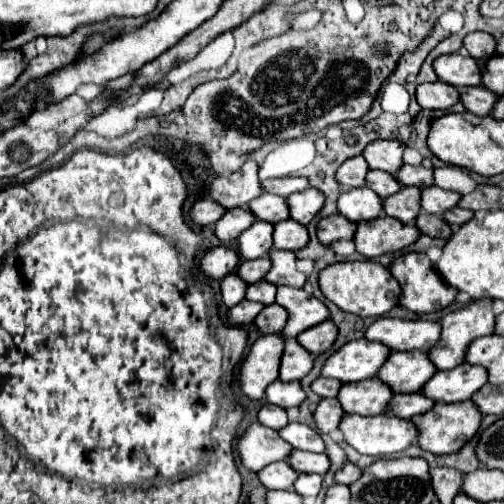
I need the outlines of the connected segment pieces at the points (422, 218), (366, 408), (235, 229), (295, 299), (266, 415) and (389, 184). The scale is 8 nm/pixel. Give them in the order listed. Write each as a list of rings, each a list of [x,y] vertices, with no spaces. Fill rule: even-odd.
[[[426,212],[416,218],[416,228],[418,228],[420,232],[432,236],[432,238],[446,238],[446,240],[448,240],[448,238],[452,236],[450,226],[448,226],[442,218],[432,216],[432,214],[426,214]]]
[[[360,380],[356,384],[342,384],[338,400],[346,414],[376,416],[388,410],[394,392],[382,380]]]
[[[232,208],[232,210],[226,210],[226,214],[216,222],[214,232],[222,242],[232,242],[246,228],[250,228],[254,220],[256,218],[252,216],[252,212],[248,208]]]
[[[278,286],[276,302],[288,310],[288,322],[284,326],[286,336],[298,336],[300,332],[330,318],[326,304],[310,296],[304,288]]]
[[[264,404],[258,412],[258,420],[260,424],[272,428],[272,430],[282,430],[288,424],[286,418],[286,410],[280,406],[272,406],[272,404]]]
[[[370,170],[366,186],[372,188],[380,198],[388,198],[402,190],[402,184],[398,182],[398,178],[388,172],[382,172],[382,170]]]

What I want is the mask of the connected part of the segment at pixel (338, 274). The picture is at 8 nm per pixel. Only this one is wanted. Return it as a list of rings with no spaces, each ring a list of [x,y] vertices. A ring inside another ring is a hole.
[[[360,260],[360,262],[336,262],[326,266],[318,276],[320,288],[328,300],[332,300],[344,312],[362,316],[362,318],[378,318],[388,314],[400,302],[400,284],[380,262]]]

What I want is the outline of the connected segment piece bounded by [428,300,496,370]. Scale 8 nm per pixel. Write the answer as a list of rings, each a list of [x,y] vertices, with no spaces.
[[[482,300],[482,302],[472,302],[462,310],[450,312],[446,314],[442,320],[442,338],[438,340],[436,348],[432,348],[432,352],[428,352],[430,360],[436,364],[438,370],[452,370],[460,364],[466,362],[466,350],[468,344],[480,336],[490,336],[494,334],[494,326],[496,326],[496,314],[492,312],[492,300]]]

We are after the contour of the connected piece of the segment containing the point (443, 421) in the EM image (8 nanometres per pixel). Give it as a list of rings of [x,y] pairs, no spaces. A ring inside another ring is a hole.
[[[472,400],[454,402],[454,404],[438,402],[430,412],[414,416],[412,422],[420,428],[418,444],[424,450],[428,450],[432,454],[454,454],[474,438],[474,434],[478,432],[480,424],[482,424],[482,414],[480,414],[480,410],[476,408],[476,404]]]

